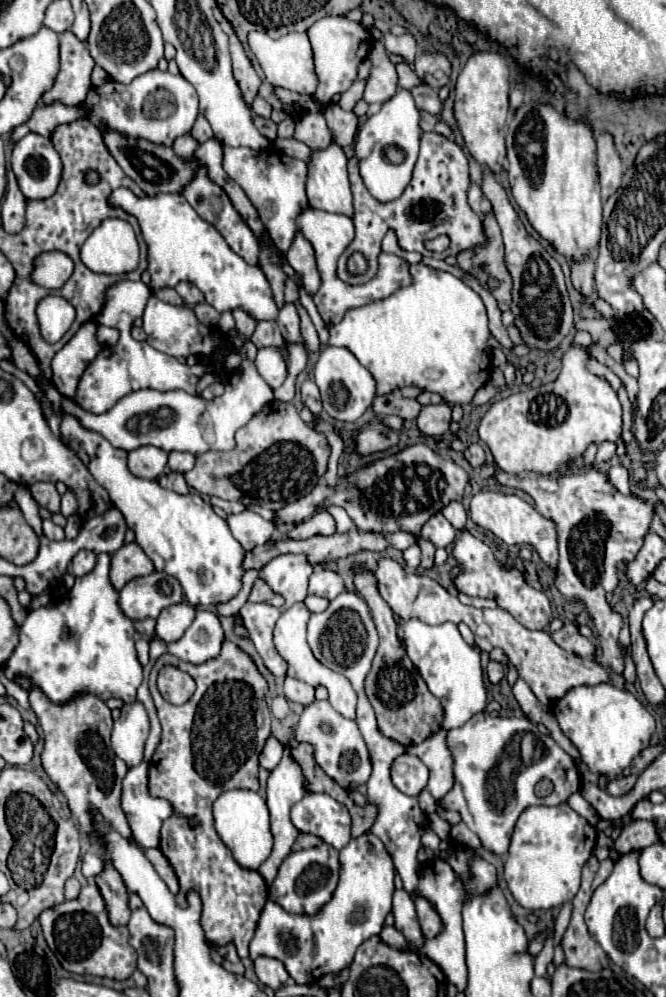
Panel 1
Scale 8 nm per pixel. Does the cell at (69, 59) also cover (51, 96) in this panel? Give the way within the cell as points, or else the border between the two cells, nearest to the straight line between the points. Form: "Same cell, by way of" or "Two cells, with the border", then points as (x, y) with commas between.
Same cell, by way of (77, 64)

